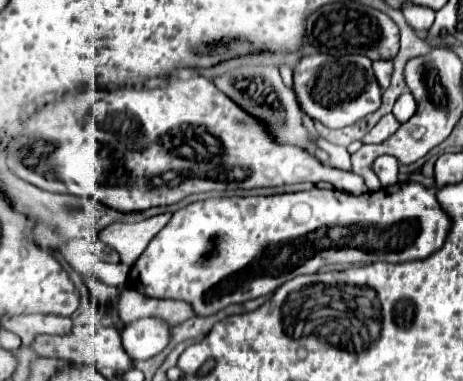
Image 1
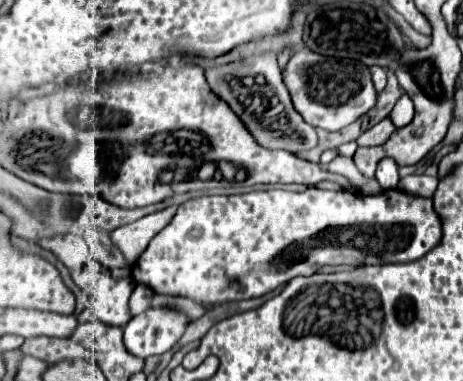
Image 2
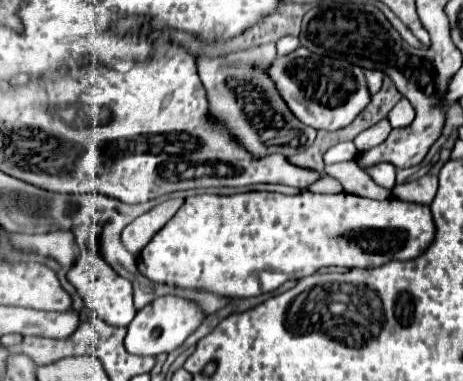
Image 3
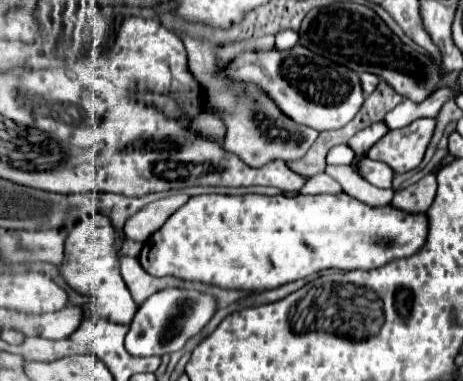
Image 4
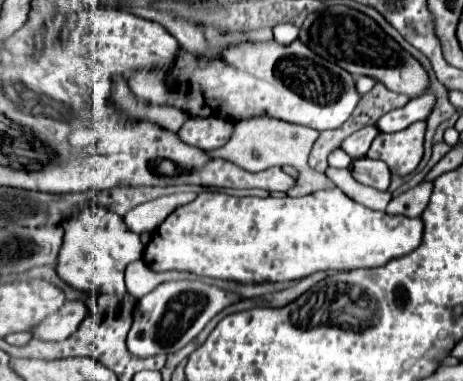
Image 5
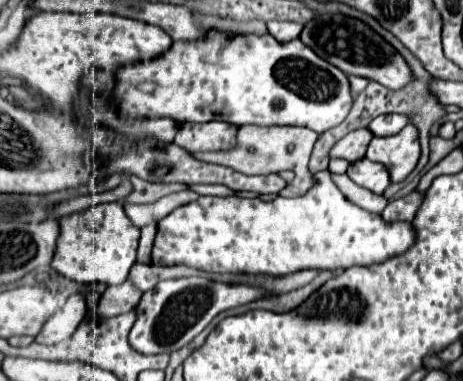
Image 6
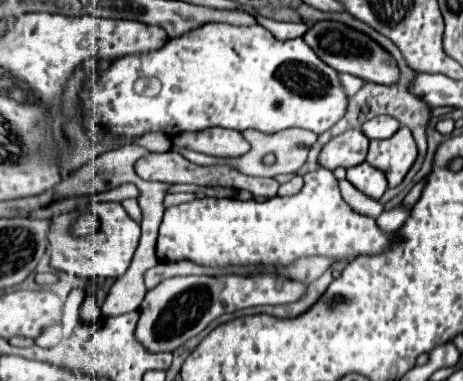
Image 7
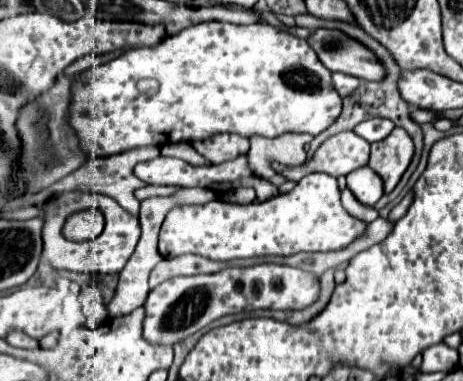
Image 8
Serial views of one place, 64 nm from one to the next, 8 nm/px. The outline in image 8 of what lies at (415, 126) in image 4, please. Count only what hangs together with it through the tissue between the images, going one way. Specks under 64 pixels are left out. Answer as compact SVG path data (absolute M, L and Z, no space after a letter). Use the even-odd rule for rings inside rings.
M394 128L392 134L372 144L368 166L384 180L384 190L392 192L406 172L414 156L414 144L404 128Z

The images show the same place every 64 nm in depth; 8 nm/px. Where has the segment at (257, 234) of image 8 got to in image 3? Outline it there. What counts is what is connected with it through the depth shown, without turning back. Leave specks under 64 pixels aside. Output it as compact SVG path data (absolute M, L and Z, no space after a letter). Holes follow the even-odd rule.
M304 190L304 192L294 194L294 196L278 194L278 192L246 192L246 194L232 194L232 196L200 194L200 196L186 198L182 208L176 212L176 216L160 232L156 232L156 236L148 242L148 248L144 248L144 252L140 252L140 256L136 258L136 264L138 264L140 274L146 276L148 280L156 282L156 284L168 284L168 286L176 286L176 288L192 288L192 290L198 290L198 292L212 292L212 294L226 296L226 298L252 298L252 296L260 296L260 294L266 294L266 292L274 292L284 282L310 276L324 266L376 268L376 266L388 264L392 260L412 260L412 258L420 256L432 244L434 236L436 236L436 224L432 220L430 206L404 202L396 196L390 196L386 200L370 200L370 198L362 198L362 196L354 196L354 194L346 194L346 192L316 194L316 192L310 192L310 190Z

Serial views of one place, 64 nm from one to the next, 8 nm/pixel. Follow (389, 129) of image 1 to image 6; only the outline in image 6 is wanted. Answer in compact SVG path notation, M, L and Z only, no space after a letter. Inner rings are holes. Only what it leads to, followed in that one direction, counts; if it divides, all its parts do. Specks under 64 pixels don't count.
M360 128L360 130L350 132L340 142L334 144L334 148L330 152L330 158L346 158L348 162L356 162L356 160L364 158L372 136L374 134L368 128Z

